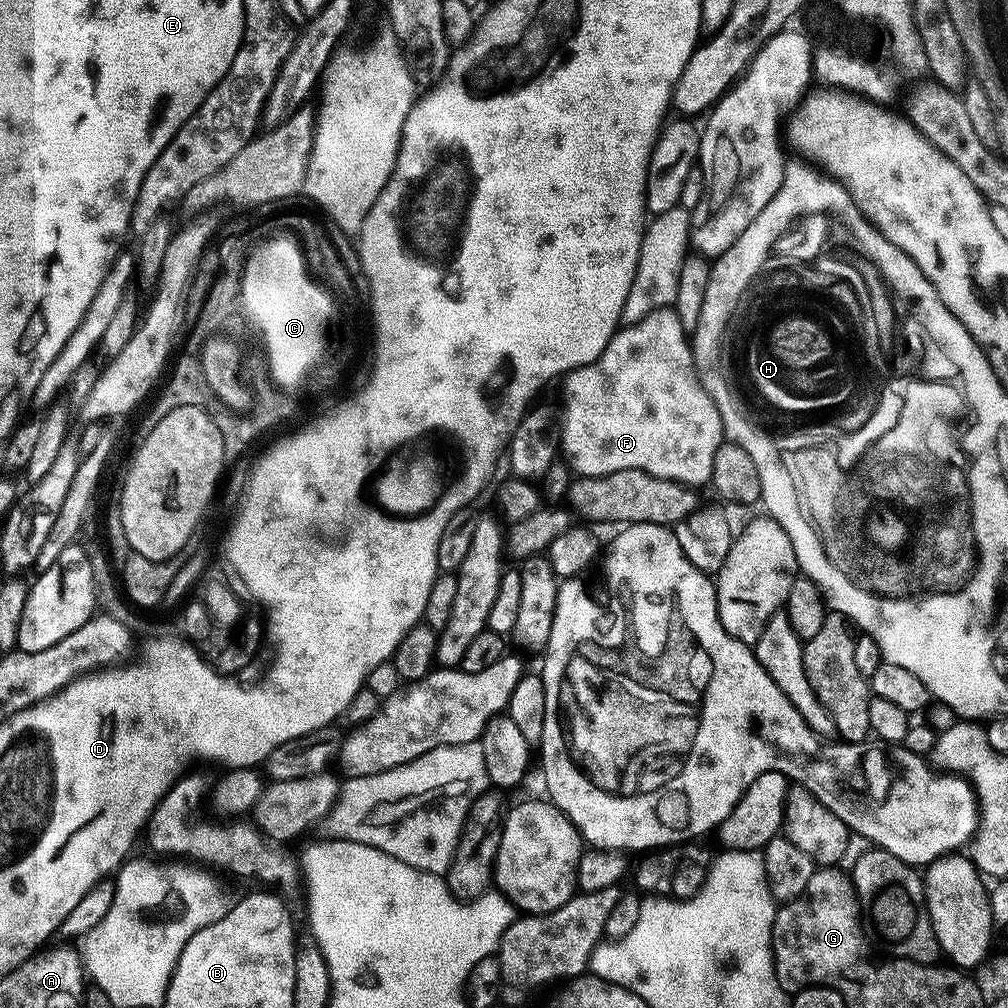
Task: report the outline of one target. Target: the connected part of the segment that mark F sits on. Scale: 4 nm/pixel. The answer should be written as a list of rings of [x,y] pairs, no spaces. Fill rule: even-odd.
[[[671,307],[658,308],[655,312],[648,313],[636,324],[621,327],[606,346],[606,350],[602,350],[602,354],[593,364],[583,364],[580,368],[572,369],[563,377],[563,380],[564,416],[562,412],[562,427],[559,429],[558,436],[562,441],[563,455],[564,452],[568,455],[568,462],[576,471],[577,477],[605,476],[614,474],[618,470],[642,470],[646,474],[654,474],[658,478],[667,480],[677,480],[680,484],[689,486],[707,485],[711,481],[714,454],[718,454],[721,444],[726,440],[724,423],[718,414],[718,406],[710,398],[710,394],[704,388],[704,383],[700,381],[700,375],[696,373],[696,360],[692,356],[689,333],[682,326],[676,311]]]

